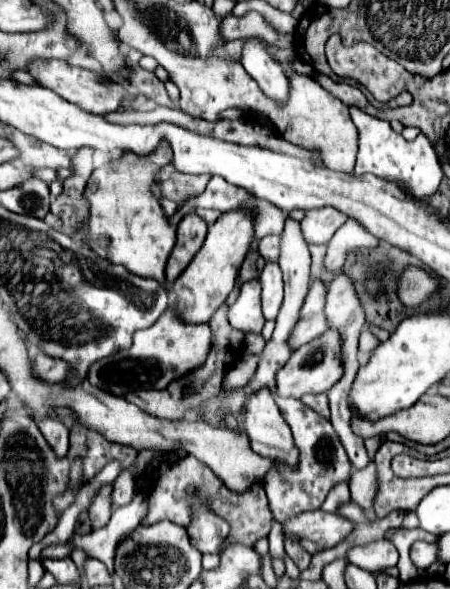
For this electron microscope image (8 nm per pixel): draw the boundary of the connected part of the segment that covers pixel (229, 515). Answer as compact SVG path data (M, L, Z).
M186 456L180 462L176 462L174 466L170 466L166 472L160 474L160 478L156 480L156 486L150 492L150 510L148 516L142 520L142 524L154 524L160 520L172 520L178 526L188 526L190 524L190 504L188 504L188 490L200 490L200 496L204 498L204 502L210 504L210 508L224 518L230 524L230 534L226 538L226 544L244 544L248 548L254 548L254 544L260 538L266 538L270 528L272 528L272 512L268 510L268 498L264 494L264 488L260 484L252 486L252 490L246 490L242 494L232 492L224 486L224 482L208 468L204 466L200 460L196 460L194 456Z

